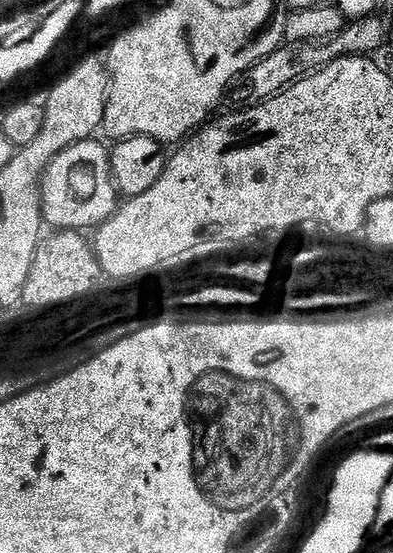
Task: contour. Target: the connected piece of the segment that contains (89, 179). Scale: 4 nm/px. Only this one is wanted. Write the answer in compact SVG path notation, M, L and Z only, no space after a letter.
M97 139L80 141L67 147L45 168L45 175L41 178L41 215L44 224L50 230L76 229L89 231L104 223L119 204L117 186L113 184L111 167L109 166L109 149L101 146Z

